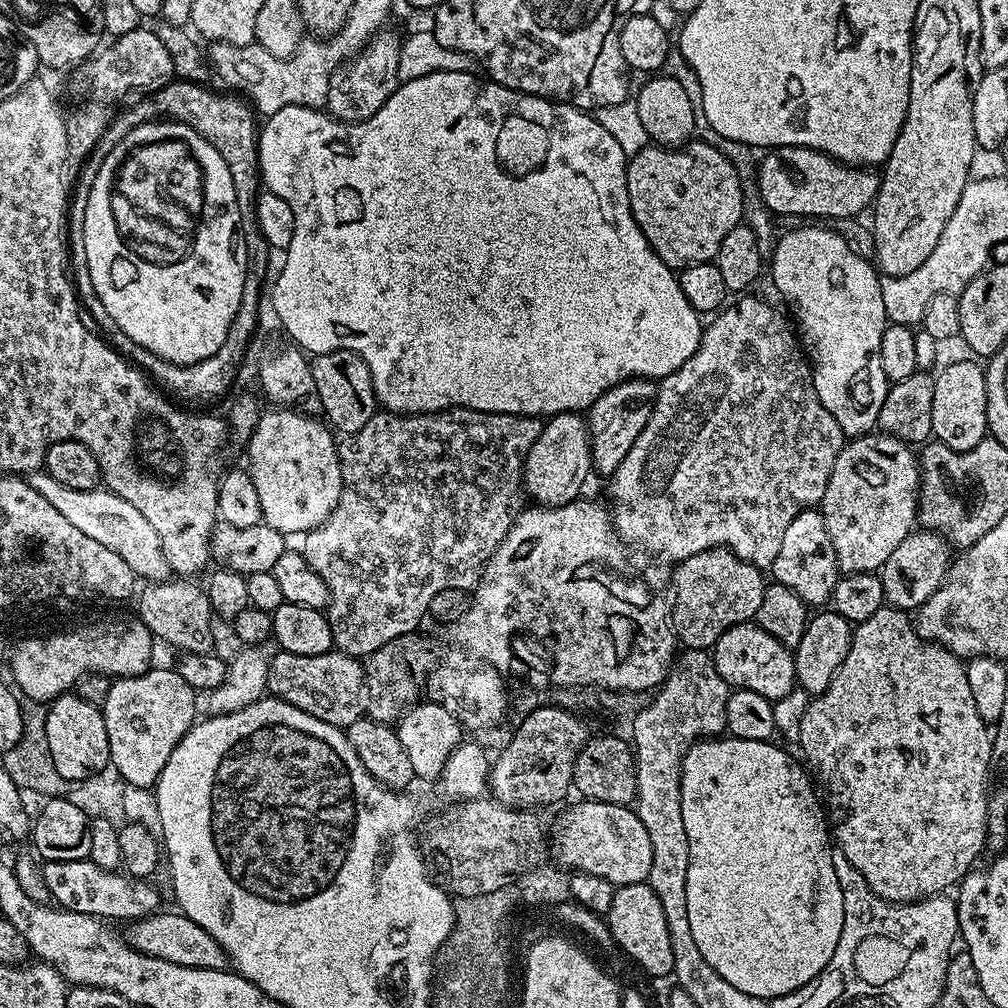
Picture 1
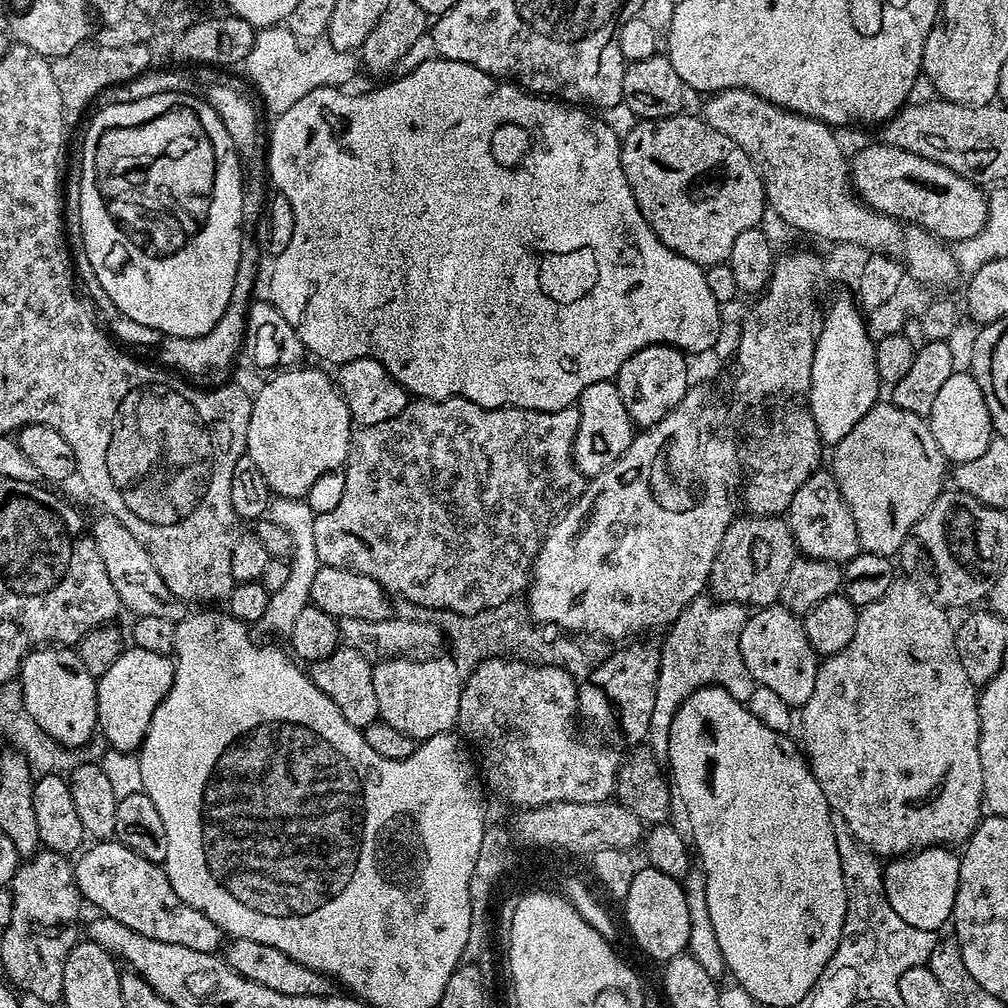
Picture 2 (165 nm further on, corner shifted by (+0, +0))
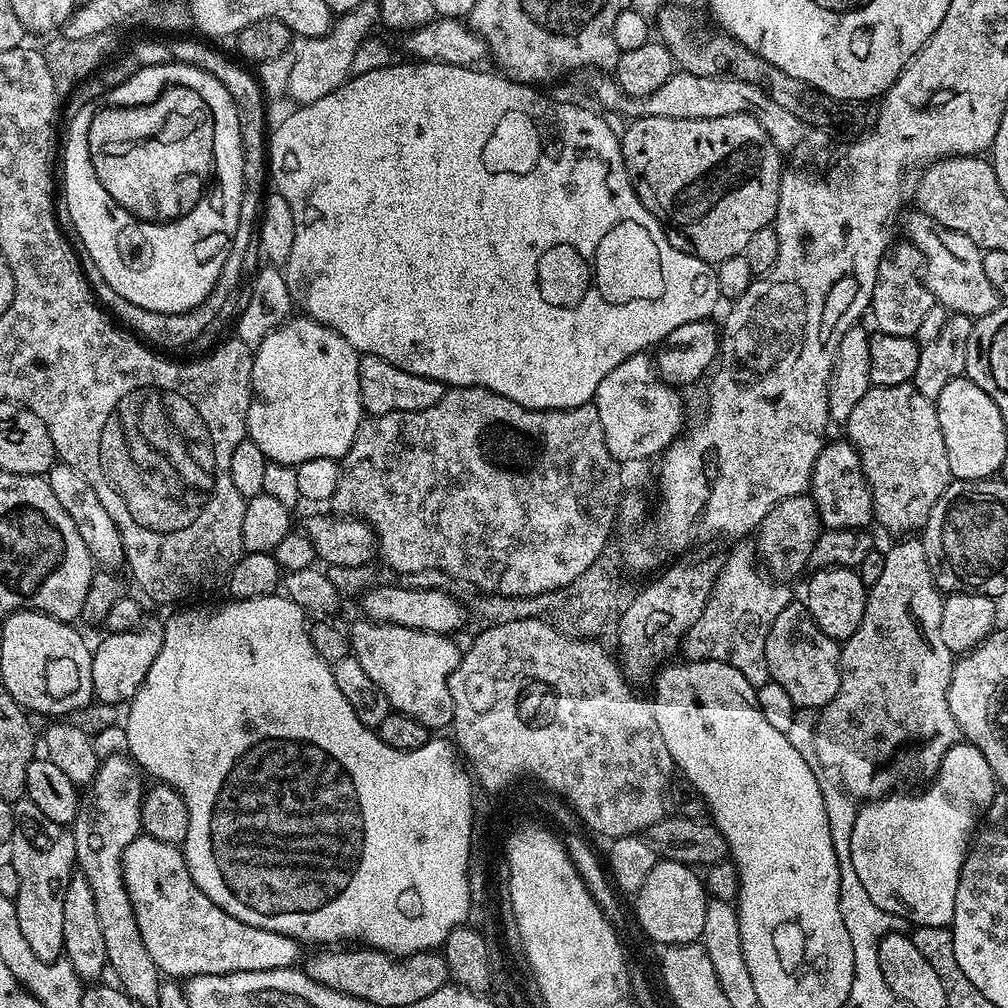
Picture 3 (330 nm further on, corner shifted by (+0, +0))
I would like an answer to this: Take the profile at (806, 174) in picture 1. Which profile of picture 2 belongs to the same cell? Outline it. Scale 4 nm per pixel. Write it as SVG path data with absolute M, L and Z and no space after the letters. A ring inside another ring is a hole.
M883 142L866 145L856 157L851 157L850 179L855 195L875 212L881 212L883 216L893 217L918 228L925 228L941 242L973 238L988 222L988 196L981 185L954 174L954 170L938 162L930 162L930 158L922 158L910 150L898 150L898 146Z

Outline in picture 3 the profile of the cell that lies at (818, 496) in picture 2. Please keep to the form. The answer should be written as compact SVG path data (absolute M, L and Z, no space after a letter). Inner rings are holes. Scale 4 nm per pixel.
M841 438L825 443L824 449L818 454L812 471L810 495L820 515L820 523L825 529L834 531L850 531L867 529L873 523L872 495L868 483L861 470L860 456L856 447L847 439Z

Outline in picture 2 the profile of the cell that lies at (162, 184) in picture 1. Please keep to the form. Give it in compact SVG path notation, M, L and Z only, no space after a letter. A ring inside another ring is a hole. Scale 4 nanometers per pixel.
M190 92L153 94L150 98L138 98L138 102L104 104L101 109L89 122L84 132L84 145L80 148L80 221L86 258L90 258L90 266L94 266L98 282L102 282L102 290L110 294L110 302L114 302L126 318L134 318L134 322L158 330L161 337L198 338L202 334L210 334L210 330L218 326L218 318L226 314L230 290L234 290L234 274L238 274L240 243L244 233L242 202L246 180L234 142L215 110L204 99Z

